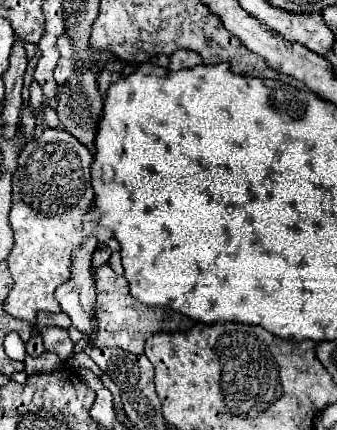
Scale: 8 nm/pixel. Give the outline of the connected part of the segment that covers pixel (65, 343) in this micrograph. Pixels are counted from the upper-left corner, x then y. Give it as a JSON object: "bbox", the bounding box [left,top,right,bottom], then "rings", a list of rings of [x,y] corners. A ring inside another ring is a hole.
{"bbox":[40,327,72,361],"rings":[[[44,327],[40,331],[40,337],[44,341],[44,349],[50,353],[56,353],[62,361],[66,361],[72,355],[72,341],[68,337],[68,331],[62,327]]]}

